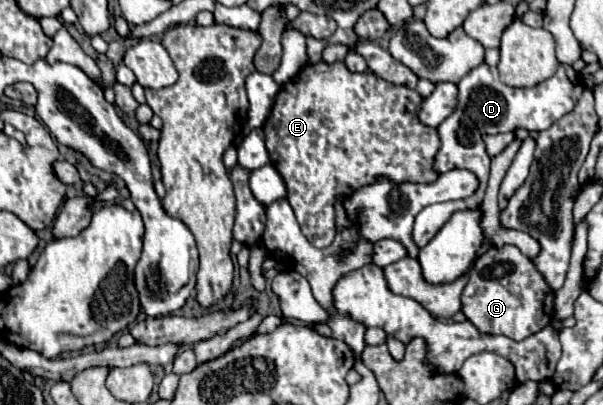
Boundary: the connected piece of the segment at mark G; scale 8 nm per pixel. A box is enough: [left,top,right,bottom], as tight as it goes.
[462,246,554,340]

